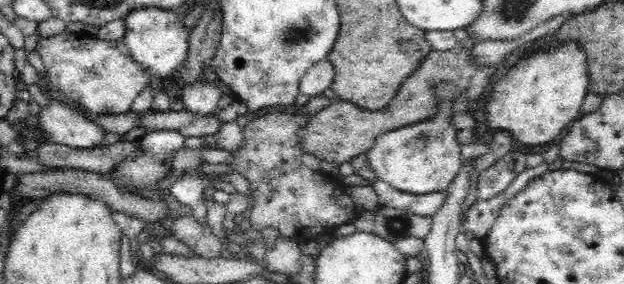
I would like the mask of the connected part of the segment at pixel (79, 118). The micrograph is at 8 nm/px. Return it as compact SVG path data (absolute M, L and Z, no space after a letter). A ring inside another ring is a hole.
M51 100L38 114L40 129L50 142L74 148L100 147L106 130L88 120L74 107Z

